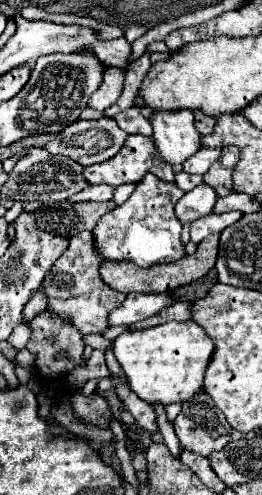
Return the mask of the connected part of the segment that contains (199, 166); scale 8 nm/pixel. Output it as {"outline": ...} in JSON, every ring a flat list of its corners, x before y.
{"outline":[[200,147,192,157,188,157,182,165,186,173,196,173,196,175,204,175,210,165,220,157,220,149,208,149,208,147]]}

